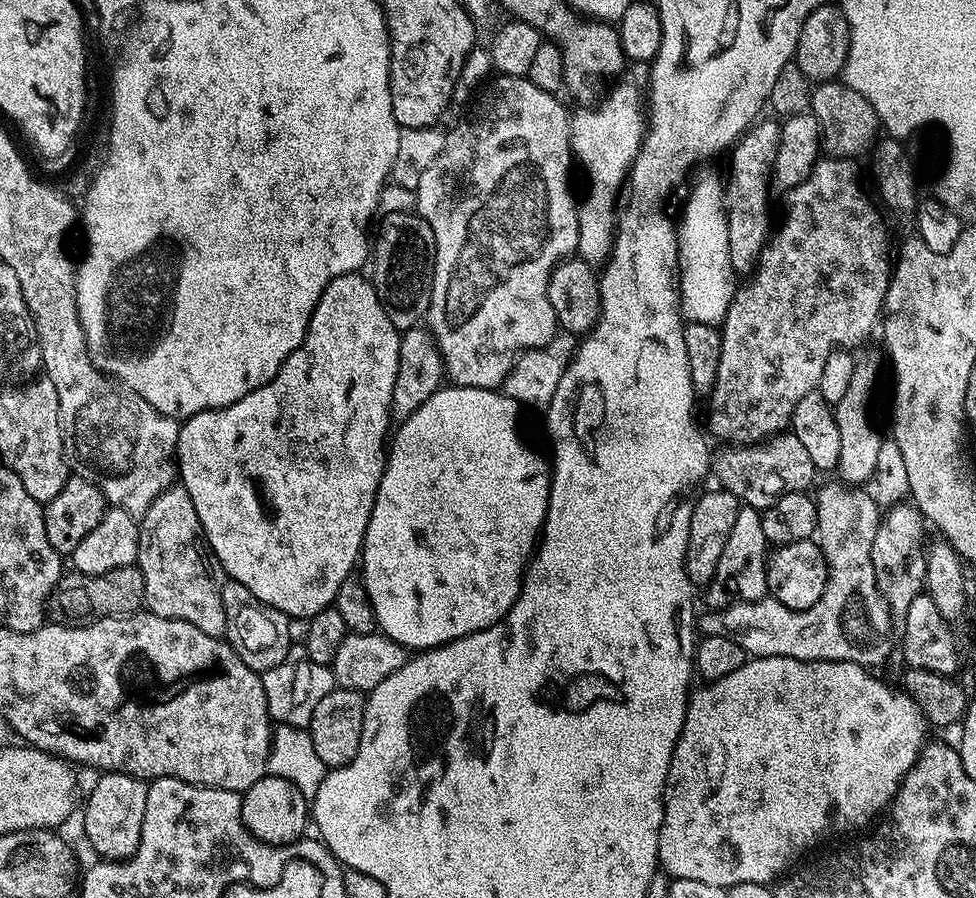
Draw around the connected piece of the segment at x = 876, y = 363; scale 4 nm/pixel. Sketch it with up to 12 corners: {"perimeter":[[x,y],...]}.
{"perimeter":[[864,356],[834,404],[835,471],[849,486],[875,477],[886,445],[872,417],[880,360]]}

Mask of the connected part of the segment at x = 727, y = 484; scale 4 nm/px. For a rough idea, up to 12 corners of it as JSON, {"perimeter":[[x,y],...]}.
{"perimeter":[[791,434],[724,446],[710,468],[741,505],[811,489],[810,453]]}

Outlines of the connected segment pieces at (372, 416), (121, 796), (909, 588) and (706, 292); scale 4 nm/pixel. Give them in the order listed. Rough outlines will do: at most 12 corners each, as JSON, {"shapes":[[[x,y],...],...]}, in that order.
{"shapes":[[[322,294],[270,382],[180,424],[215,563],[333,607],[386,463],[401,333]],[[106,772],[84,808],[84,832],[106,860],[142,838],[148,784]],[[911,502],[880,517],[872,543],[893,629],[925,591],[926,517]],[[722,180],[678,216],[680,310],[719,326],[736,296]]]}

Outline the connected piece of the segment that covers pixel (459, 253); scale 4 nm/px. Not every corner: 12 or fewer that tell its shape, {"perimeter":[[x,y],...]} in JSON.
{"perimeter":[[497,75],[414,208],[426,327],[493,390],[557,336],[569,110]]}

